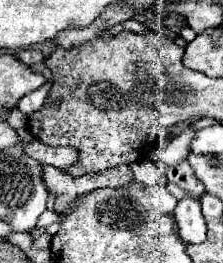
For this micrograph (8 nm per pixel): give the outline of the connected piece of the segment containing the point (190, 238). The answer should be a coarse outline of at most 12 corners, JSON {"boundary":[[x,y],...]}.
{"boundary":[[179,200],[173,212],[183,244],[205,240],[201,204]]}

